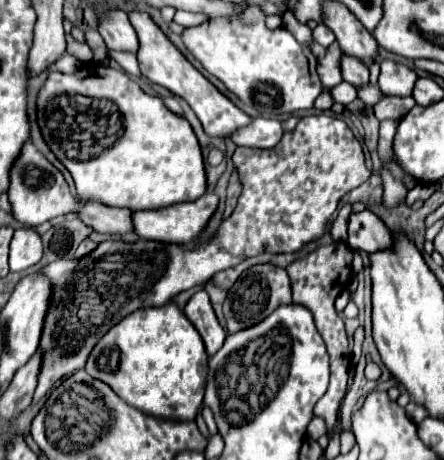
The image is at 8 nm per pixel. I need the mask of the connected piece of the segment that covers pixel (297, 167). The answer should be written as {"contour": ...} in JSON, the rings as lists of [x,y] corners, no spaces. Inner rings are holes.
{"contour":[[[326,114],[304,116],[302,122],[292,132],[286,132],[284,138],[274,148],[248,148],[248,146],[236,148],[232,160],[240,174],[242,194],[234,214],[224,220],[224,224],[218,230],[218,236],[208,244],[188,250],[176,244],[162,244],[152,240],[140,240],[134,244],[122,240],[108,240],[108,242],[100,242],[96,250],[92,250],[82,258],[56,260],[40,270],[40,274],[44,274],[50,280],[52,294],[40,338],[42,366],[38,372],[34,402],[40,402],[42,398],[50,396],[52,388],[56,386],[58,380],[62,380],[62,376],[70,376],[78,368],[84,368],[98,340],[128,314],[148,306],[164,306],[176,294],[206,284],[216,272],[236,266],[250,256],[258,256],[262,252],[272,252],[272,254],[298,252],[306,244],[320,240],[326,234],[328,220],[336,212],[342,196],[358,188],[370,176],[370,170],[366,168],[364,162],[362,146],[354,138],[352,130],[346,126],[344,120]]]}

